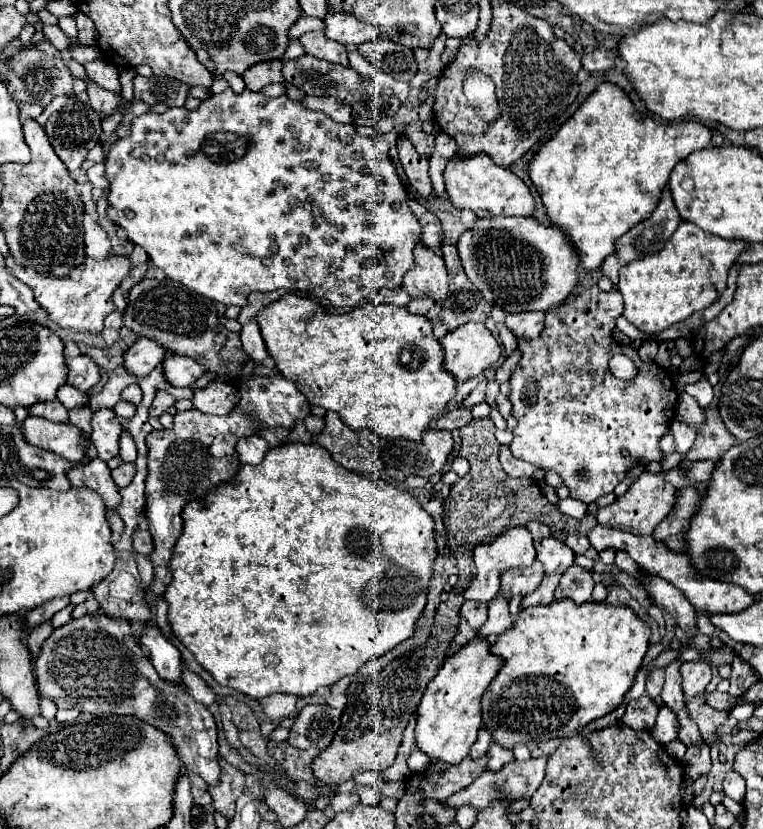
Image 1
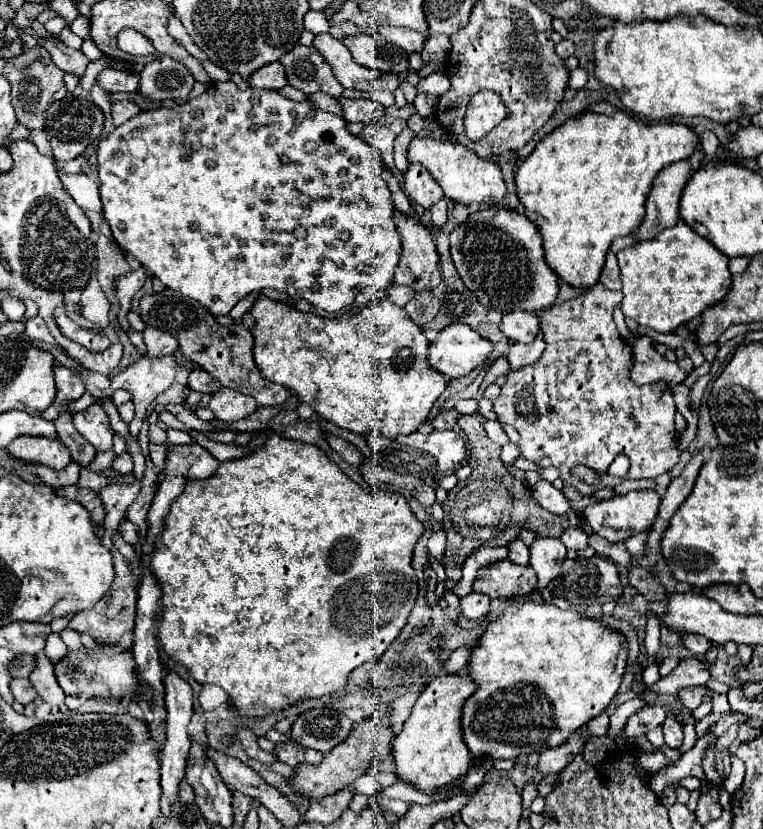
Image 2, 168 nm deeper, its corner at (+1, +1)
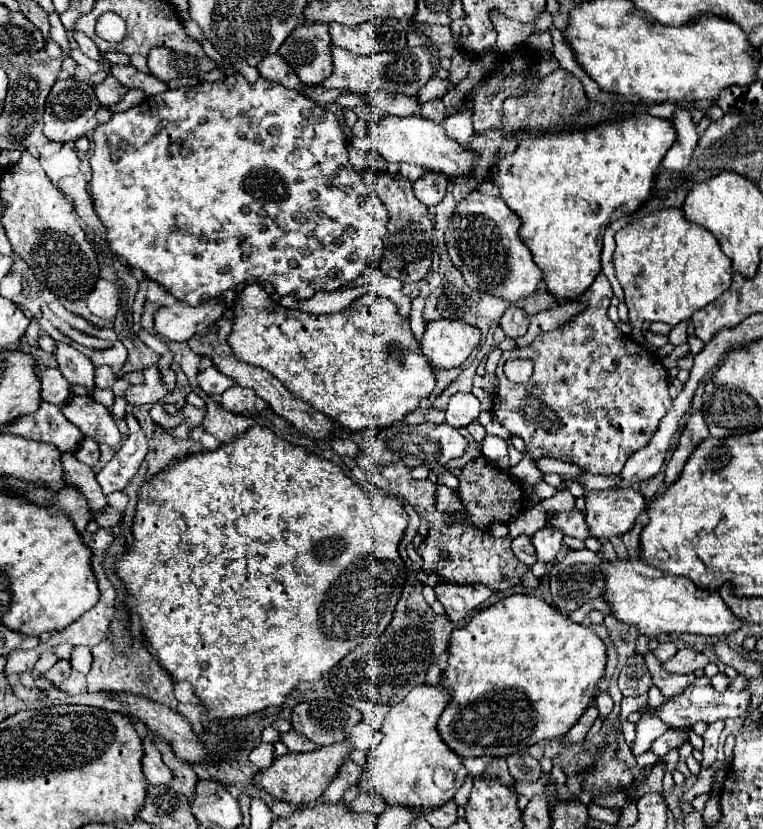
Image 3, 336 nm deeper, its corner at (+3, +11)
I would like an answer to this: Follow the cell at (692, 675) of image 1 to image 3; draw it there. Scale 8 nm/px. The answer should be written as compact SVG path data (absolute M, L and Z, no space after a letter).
M682 648L678 650L668 662L664 662L662 666L666 668L666 672L674 672L674 674L692 674L694 670L706 668L708 664L708 656L702 652L696 652L694 648Z

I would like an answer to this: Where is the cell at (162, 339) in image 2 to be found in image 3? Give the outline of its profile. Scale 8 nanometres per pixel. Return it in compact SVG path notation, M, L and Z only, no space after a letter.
M202 298L198 306L188 306L184 302L176 302L170 308L160 308L154 316L156 332L168 340L186 342L194 334L206 330L214 322L218 322L226 312L224 298Z

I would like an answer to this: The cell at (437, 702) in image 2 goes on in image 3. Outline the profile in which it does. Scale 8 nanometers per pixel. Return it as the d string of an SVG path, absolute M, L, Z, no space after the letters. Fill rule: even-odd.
M416 686L410 694L392 706L382 722L382 742L368 754L368 764L360 778L358 788L380 796L386 806L406 806L410 810L436 810L454 798L456 790L466 778L466 768L438 736L434 722L446 708L450 692L442 686ZM436 772L444 776L444 782L434 782Z

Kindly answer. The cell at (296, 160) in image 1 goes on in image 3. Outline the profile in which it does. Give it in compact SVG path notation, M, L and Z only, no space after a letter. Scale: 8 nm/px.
M230 74L220 82L200 82L188 88L182 86L176 90L166 90L164 94L142 100L138 106L132 106L126 112L112 114L106 124L100 124L94 130L92 142L94 152L90 156L90 196L94 210L106 228L106 242L110 252L128 266L140 270L146 278L164 286L180 302L196 306L200 304L202 296L218 298L222 292L252 280L264 280L272 284L280 296L294 294L298 300L306 300L320 290L330 292L350 280L356 280L370 264L370 260L374 260L374 264L380 262L388 212L382 200L378 200L378 194L366 186L362 174L356 172L348 162L346 136L342 126L332 112L324 110L300 92L284 88L278 82L258 78L254 84L250 84L242 74Z

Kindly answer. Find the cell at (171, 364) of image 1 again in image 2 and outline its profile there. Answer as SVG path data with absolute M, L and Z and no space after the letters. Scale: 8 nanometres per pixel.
M192 370L190 376L188 376L188 384L186 384L190 390L196 390L196 392L206 392L206 394L212 394L216 390L220 390L220 384L216 380L210 378L208 372L204 370Z

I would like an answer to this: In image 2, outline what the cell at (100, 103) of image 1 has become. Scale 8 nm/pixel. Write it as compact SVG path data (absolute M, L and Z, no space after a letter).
M58 38L52 40L44 40L46 48L50 50L52 60L68 74L74 74L76 78L82 78L86 74L86 68L90 64L90 60L80 52L80 50L72 50L68 46L64 46Z

